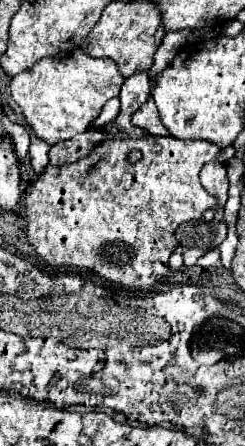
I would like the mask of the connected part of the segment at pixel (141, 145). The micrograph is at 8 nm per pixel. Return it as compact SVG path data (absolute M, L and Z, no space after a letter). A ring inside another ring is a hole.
M116 134L114 138L108 138L104 140L90 156L74 162L74 164L68 164L68 166L51 166L44 170L44 174L38 178L38 182L32 186L30 194L24 198L24 218L26 218L26 232L28 232L28 242L36 248L36 252L50 264L50 266L76 266L76 268L88 268L88 270L94 270L98 276L110 280L110 282L116 282L116 284L122 284L122 286L134 286L134 288L146 288L146 286L152 286L158 280L162 280L168 275L168 258L170 254L174 252L174 248L178 246L178 240L174 236L176 228L188 220L194 220L194 218L200 218L204 210L208 208L214 208L216 206L216 198L210 196L202 184L200 184L200 178L198 178L198 172L202 170L202 166L210 160L216 160L218 154L220 154L222 148L218 148L216 144L212 142L206 142L206 140L180 140L180 138L172 138L172 136L146 136L146 138L126 138L126 136L120 136ZM132 150L140 150L142 152L142 158L132 164L128 162L128 154Z

